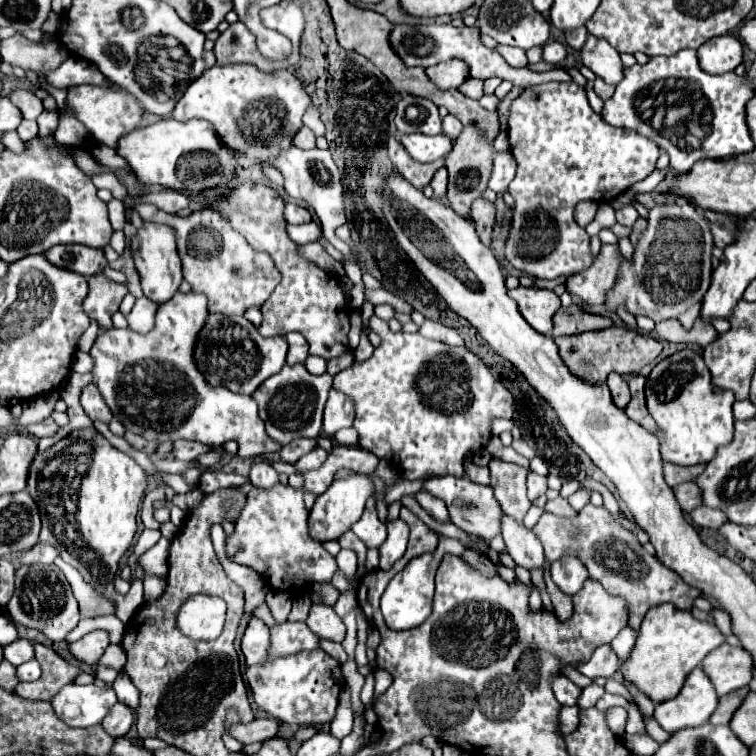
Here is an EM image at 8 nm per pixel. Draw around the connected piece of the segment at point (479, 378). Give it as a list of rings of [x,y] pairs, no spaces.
[[[377,316],[369,318],[369,330],[381,336],[381,344],[375,348],[373,356],[367,362],[355,362],[333,378],[333,388],[349,396],[355,404],[353,428],[359,434],[357,444],[381,460],[393,460],[407,480],[425,482],[445,474],[463,477],[463,458],[489,444],[491,418],[513,418],[513,394],[489,372],[485,362],[465,346],[455,348],[427,340],[421,334],[391,332],[387,322]]]

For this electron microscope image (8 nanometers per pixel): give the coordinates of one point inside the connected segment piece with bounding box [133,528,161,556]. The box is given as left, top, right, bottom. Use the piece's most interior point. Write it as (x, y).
(148, 537)

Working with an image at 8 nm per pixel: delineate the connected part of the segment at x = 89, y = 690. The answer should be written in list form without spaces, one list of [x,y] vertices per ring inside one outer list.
[[[69,684],[53,696],[51,706],[67,726],[93,726],[105,718],[115,702],[117,696],[111,688]]]

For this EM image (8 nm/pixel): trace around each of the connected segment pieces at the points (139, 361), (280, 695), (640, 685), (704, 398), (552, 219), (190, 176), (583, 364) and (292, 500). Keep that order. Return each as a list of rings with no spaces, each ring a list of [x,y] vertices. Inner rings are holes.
[[[177,292],[169,302],[161,304],[157,310],[157,324],[147,334],[137,334],[133,330],[117,330],[111,328],[109,332],[103,332],[97,336],[91,358],[93,358],[93,376],[97,382],[97,388],[113,412],[113,416],[131,432],[143,436],[145,440],[157,440],[157,442],[175,442],[179,438],[183,440],[195,440],[209,446],[221,446],[227,440],[235,440],[239,444],[239,456],[261,456],[261,454],[273,454],[281,444],[271,440],[265,432],[265,426],[261,424],[257,416],[257,402],[253,396],[241,396],[233,394],[227,388],[213,388],[201,372],[197,372],[197,364],[193,364],[193,344],[197,344],[197,332],[205,326],[209,312],[207,312],[207,298],[203,294],[183,294]]]
[[[321,648],[247,666],[245,676],[259,708],[285,724],[323,726],[335,718],[337,698],[343,686],[341,664]]]
[[[673,604],[653,606],[645,614],[633,652],[629,654],[629,660],[621,664],[619,672],[629,684],[659,704],[677,696],[687,674],[723,642],[727,642],[727,636],[717,626],[693,618],[689,610],[679,610]]]
[[[685,348],[671,354],[669,358],[663,358],[647,376],[647,408],[655,418],[657,426],[661,428],[659,444],[661,444],[663,460],[679,466],[695,466],[713,460],[717,448],[729,444],[729,440],[733,438],[733,422],[735,422],[731,410],[733,402],[735,402],[733,392],[713,386],[711,372],[707,370],[701,354],[697,354],[695,350]]]
[[[575,82],[525,88],[511,104],[509,142],[519,168],[509,184],[515,208],[505,258],[525,274],[547,280],[573,276],[593,264],[589,234],[573,218],[577,202],[603,202],[605,194],[609,200],[617,198],[631,184],[647,178],[659,158],[659,146],[653,140],[605,124]]]
[[[169,118],[169,120],[159,120],[155,124],[149,124],[145,128],[135,128],[133,132],[121,136],[121,140],[117,142],[117,154],[127,162],[127,166],[133,170],[137,180],[141,180],[141,184],[147,184],[147,186],[159,184],[163,188],[187,190],[191,194],[203,192],[205,188],[213,188],[213,186],[225,188],[235,178],[235,168],[237,168],[237,160],[233,152],[221,144],[217,134],[213,132],[213,126],[207,124],[205,120],[179,122]]]
[[[613,326],[613,328],[593,330],[593,332],[573,334],[573,336],[561,336],[555,338],[555,344],[569,372],[573,372],[573,376],[579,376],[589,384],[605,384],[611,372],[637,374],[643,366],[651,364],[663,350],[663,344],[651,334],[639,334],[623,326]]]
[[[275,484],[269,490],[253,488],[235,520],[233,534],[225,538],[225,550],[233,562],[255,570],[273,590],[291,596],[315,582],[331,582],[337,570],[335,558],[313,542],[307,532],[307,508],[293,508],[293,504],[297,504],[297,496],[285,484]]]

